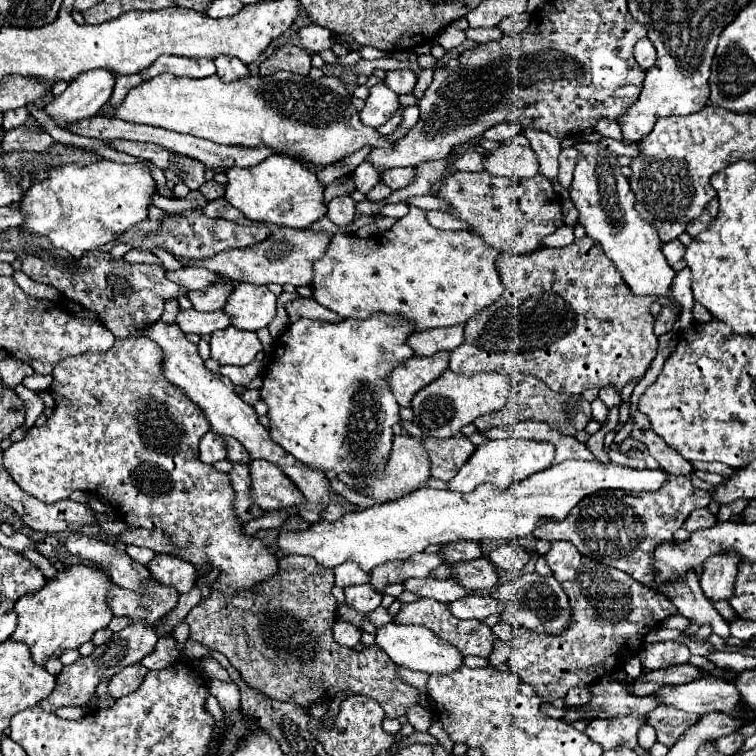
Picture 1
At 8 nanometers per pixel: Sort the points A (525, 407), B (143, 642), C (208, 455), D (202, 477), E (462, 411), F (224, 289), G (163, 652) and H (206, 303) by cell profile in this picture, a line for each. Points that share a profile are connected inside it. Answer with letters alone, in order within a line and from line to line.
A
B
C
D
E
F H
G

